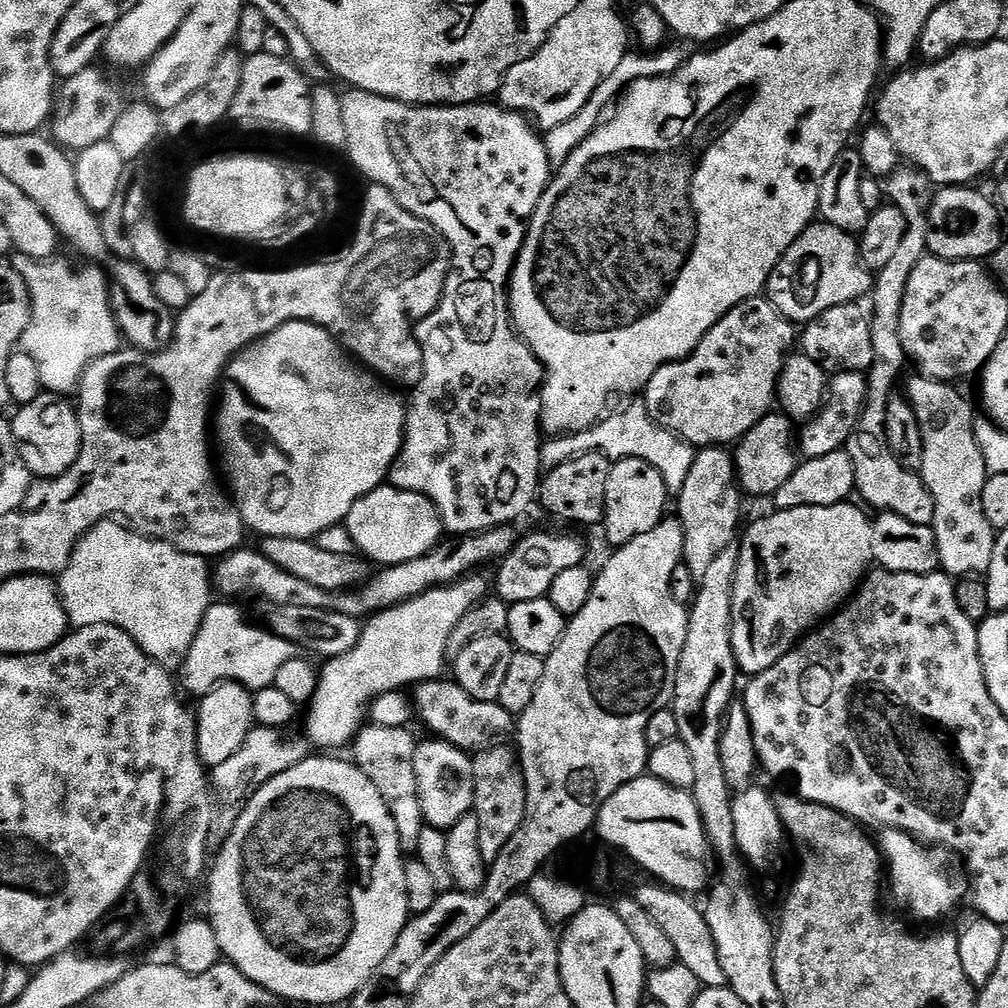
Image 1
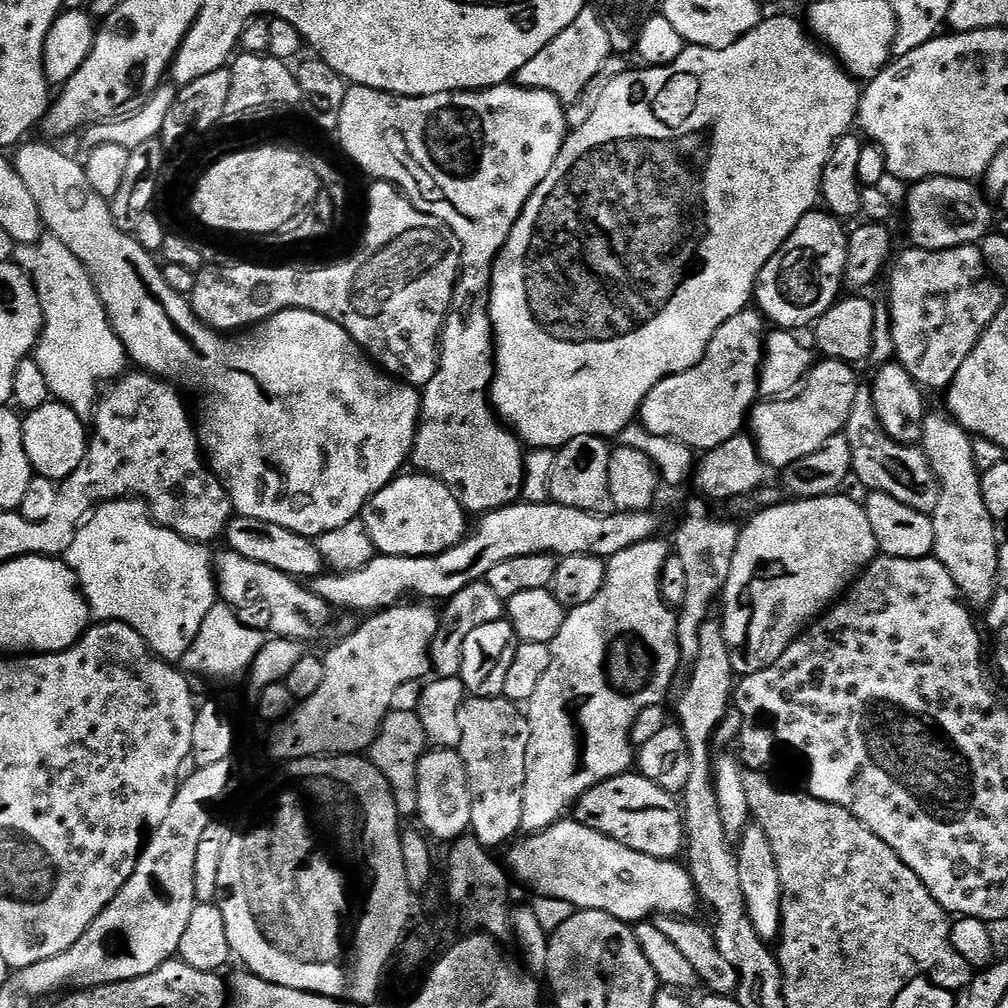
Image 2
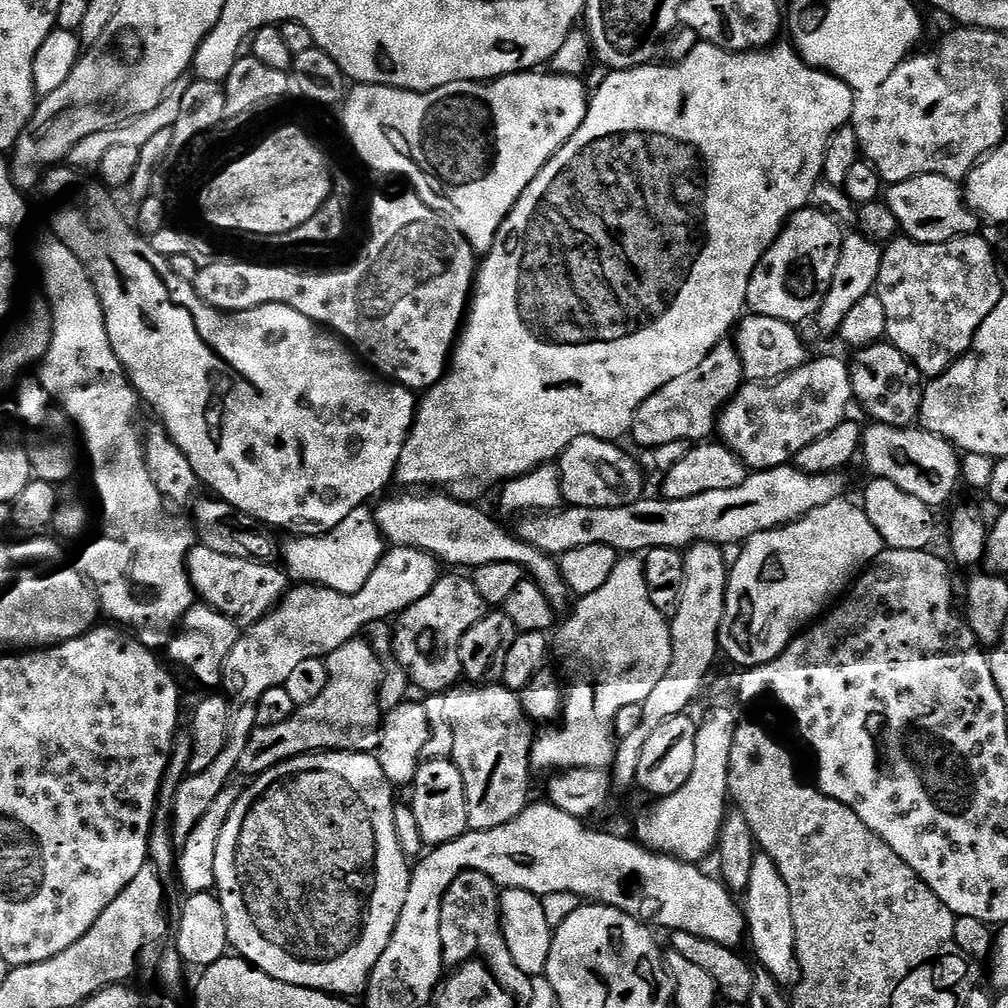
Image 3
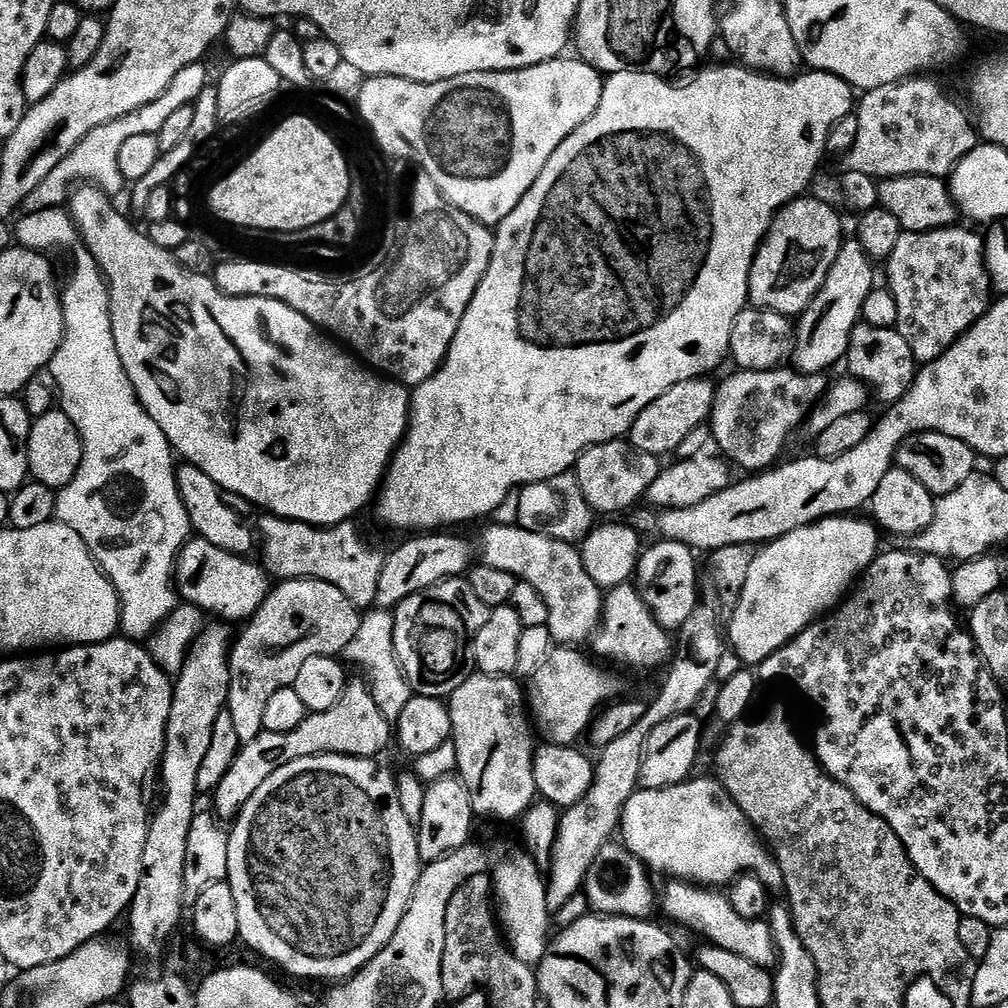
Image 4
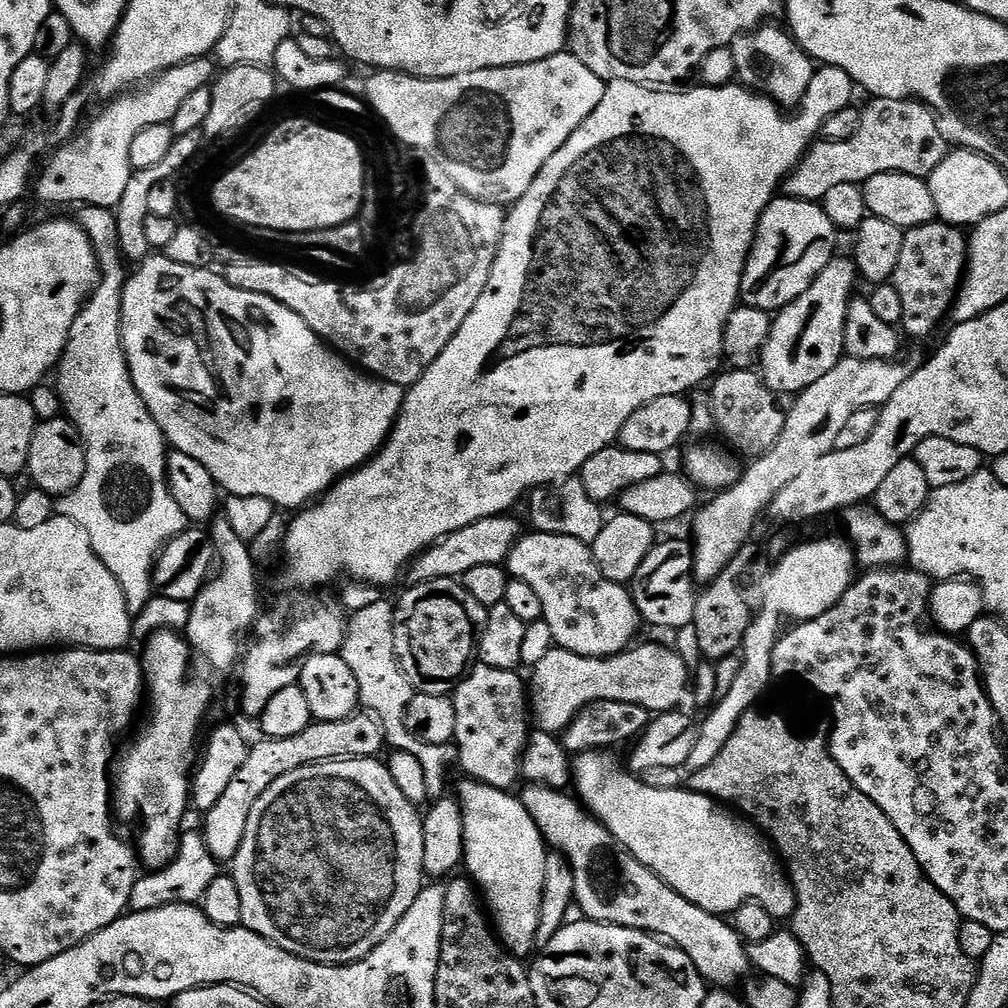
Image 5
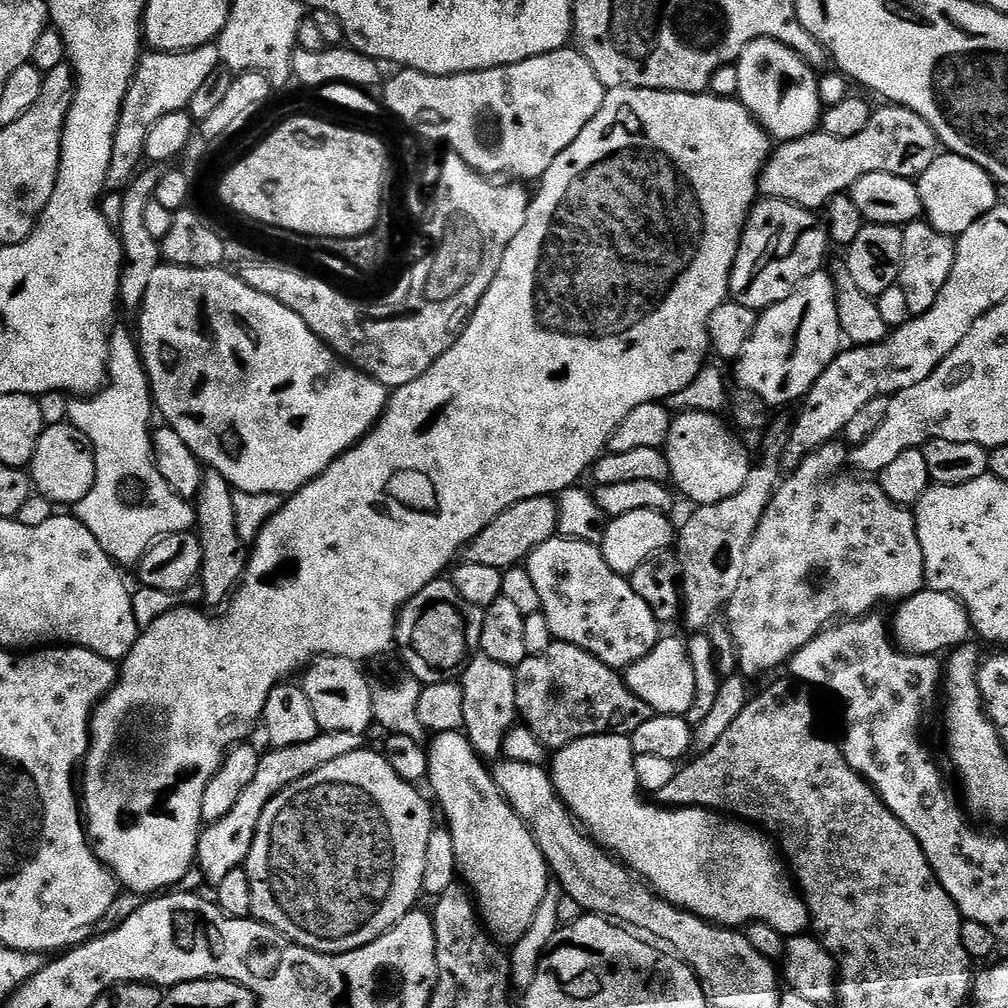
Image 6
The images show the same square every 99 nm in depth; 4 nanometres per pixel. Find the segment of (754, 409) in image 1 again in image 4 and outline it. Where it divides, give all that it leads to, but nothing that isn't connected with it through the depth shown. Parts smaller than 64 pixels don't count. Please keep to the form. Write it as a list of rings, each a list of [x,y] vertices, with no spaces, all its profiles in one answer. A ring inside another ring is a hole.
[[[701,378],[678,382],[678,386],[670,386],[670,390],[662,394],[662,398],[650,402],[650,406],[646,406],[646,410],[642,410],[642,414],[638,414],[634,422],[630,433],[632,445],[646,454],[661,458],[671,457],[690,433],[709,423],[717,390],[717,385],[710,381],[711,379]]]

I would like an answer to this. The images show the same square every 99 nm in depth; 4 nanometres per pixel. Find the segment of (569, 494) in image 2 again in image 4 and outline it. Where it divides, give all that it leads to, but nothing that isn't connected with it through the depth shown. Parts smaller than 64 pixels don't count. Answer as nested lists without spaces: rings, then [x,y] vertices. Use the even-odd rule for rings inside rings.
[[[618,439],[584,449],[583,454],[576,460],[574,473],[582,497],[586,498],[593,512],[604,515],[604,518],[612,518],[615,517],[612,516],[615,512],[624,512],[632,507],[635,509],[647,497],[654,478],[658,478],[661,470],[661,457],[646,454],[631,442]]]

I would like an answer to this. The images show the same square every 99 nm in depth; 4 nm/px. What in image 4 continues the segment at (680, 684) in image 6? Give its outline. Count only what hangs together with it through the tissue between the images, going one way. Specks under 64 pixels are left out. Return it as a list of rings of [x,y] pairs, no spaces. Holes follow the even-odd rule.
[[[560,646],[553,649],[546,662],[529,677],[526,688],[526,702],[529,706],[530,719],[535,731],[547,744],[571,747],[584,731],[591,727],[597,712],[608,703],[611,703],[624,688],[623,682],[614,674],[600,668],[599,663],[592,664],[579,649],[572,646]]]

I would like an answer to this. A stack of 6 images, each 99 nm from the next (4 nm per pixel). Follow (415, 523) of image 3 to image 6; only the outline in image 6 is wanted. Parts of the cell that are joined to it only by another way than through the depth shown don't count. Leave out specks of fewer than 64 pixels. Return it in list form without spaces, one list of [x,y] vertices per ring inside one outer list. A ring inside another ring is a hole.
[[[553,538],[542,542],[542,546],[529,554],[526,567],[534,587],[538,589],[540,611],[544,613],[546,622],[550,622],[550,634],[556,640],[578,646],[617,670],[624,670],[650,654],[660,641],[662,625],[654,618],[654,610],[634,594],[632,581],[627,575],[610,570],[603,551],[597,545],[584,540]]]

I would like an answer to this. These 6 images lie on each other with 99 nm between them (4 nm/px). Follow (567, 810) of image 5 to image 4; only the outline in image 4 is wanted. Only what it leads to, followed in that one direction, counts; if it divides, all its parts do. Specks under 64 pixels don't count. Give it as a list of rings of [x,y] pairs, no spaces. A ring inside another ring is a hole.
[[[613,842],[592,859],[588,873],[584,879],[583,895],[588,897],[588,907],[593,913],[602,916],[629,916],[631,920],[647,920],[652,912],[652,880],[649,869],[639,860],[634,853],[629,852],[623,843]]]

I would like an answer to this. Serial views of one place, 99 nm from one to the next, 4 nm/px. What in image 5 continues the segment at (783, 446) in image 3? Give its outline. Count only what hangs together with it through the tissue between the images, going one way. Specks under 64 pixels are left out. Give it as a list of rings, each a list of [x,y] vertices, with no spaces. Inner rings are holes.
[[[724,370],[711,381],[710,399],[716,415],[716,428],[741,457],[755,458],[771,450],[782,434],[785,409],[776,405],[777,393],[752,370]],[[728,371],[728,372],[727,372]],[[756,375],[756,376],[755,376]],[[736,448],[737,449],[736,449]],[[740,452],[741,453],[740,453]],[[744,455],[744,456],[743,456]]]

